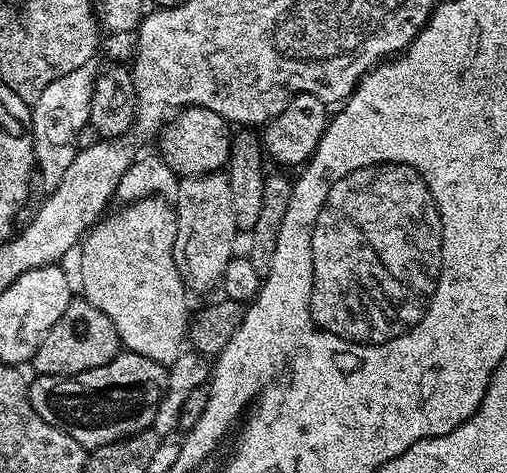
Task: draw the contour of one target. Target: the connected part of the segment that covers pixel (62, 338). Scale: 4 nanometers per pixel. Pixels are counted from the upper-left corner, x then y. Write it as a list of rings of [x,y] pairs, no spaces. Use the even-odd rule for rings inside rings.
[[[72,298],[71,303],[57,317],[56,323],[45,333],[37,353],[30,361],[35,375],[76,375],[89,369],[97,369],[119,354],[121,344],[117,329],[113,329],[113,321],[101,313],[101,309],[93,306],[88,299]]]

